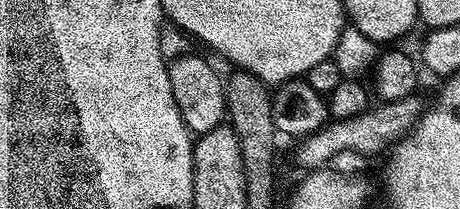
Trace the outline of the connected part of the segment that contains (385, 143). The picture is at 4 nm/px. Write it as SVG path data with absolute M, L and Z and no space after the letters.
M413 94L401 100L386 100L377 103L371 110L358 114L354 118L332 120L316 132L309 133L299 141L296 148L296 160L304 170L320 170L343 152L357 152L360 156L376 156L387 153L392 145L411 131L416 121L425 111L426 104Z

